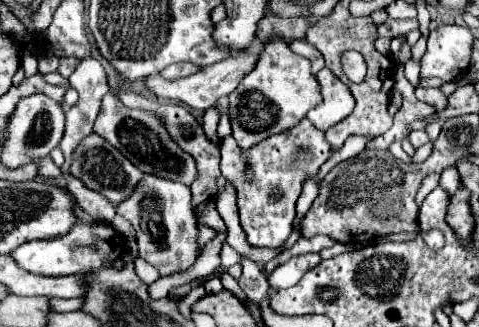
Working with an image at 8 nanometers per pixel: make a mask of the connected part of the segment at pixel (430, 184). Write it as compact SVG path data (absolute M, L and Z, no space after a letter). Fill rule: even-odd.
M432 173L423 180L421 188L418 190L415 198L415 201L419 207L421 206L426 196L439 185L439 179L439 174Z

